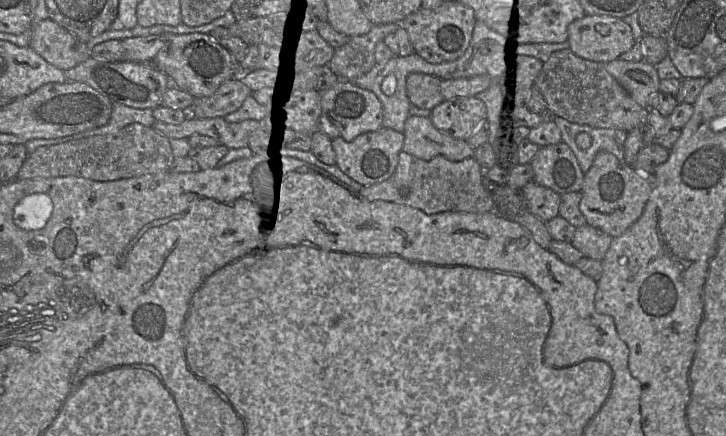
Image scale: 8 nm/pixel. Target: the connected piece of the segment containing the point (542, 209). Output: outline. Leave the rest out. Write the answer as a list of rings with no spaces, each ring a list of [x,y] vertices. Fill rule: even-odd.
[[[530,181],[523,187],[528,210],[544,222],[559,215],[560,196],[552,189]]]

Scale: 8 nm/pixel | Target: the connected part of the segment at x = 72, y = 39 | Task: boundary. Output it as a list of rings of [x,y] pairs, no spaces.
[[[50,18],[32,27],[29,47],[62,71],[71,69],[90,57],[85,43]]]

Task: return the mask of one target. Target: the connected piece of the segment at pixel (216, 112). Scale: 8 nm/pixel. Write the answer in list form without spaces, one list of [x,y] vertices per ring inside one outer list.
[[[240,80],[224,82],[211,96],[194,98],[187,118],[224,117],[238,110],[252,91]]]

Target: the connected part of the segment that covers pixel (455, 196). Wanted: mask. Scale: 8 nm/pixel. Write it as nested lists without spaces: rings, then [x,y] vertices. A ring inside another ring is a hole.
[[[401,151],[393,175],[385,181],[363,186],[359,193],[368,200],[381,200],[413,207],[426,214],[446,211],[484,213],[493,211],[493,201],[483,186],[483,169],[473,158],[450,161],[436,156],[424,161]]]

